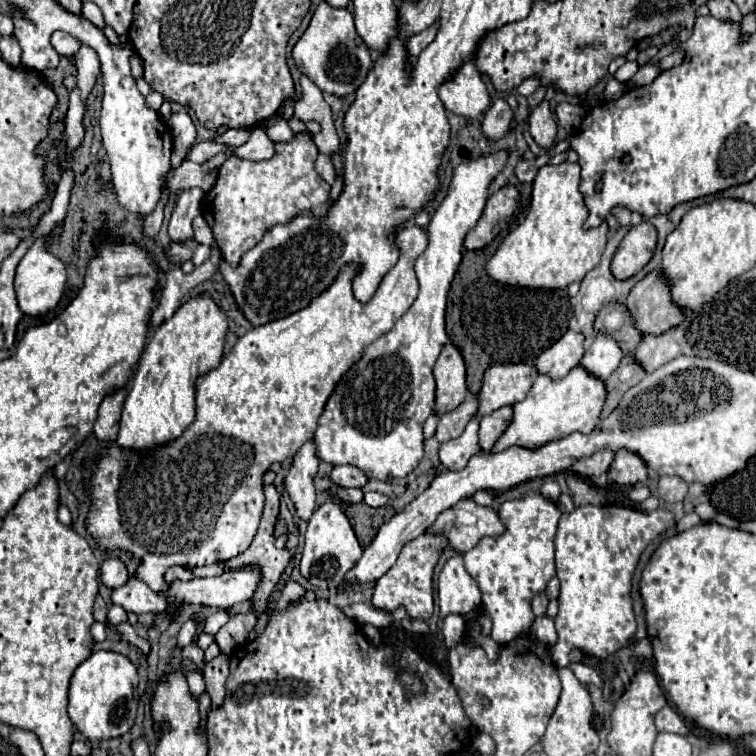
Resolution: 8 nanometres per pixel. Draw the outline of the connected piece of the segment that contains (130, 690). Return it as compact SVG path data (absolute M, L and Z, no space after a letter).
M94 652L88 660L84 660L72 680L70 680L70 702L68 714L74 726L88 740L108 740L114 736L126 734L136 720L138 710L138 672L136 666L118 652Z

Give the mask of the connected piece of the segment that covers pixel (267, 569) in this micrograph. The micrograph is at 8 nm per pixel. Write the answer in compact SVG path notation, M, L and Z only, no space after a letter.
M268 484L268 486L264 486L264 494L266 494L266 506L264 506L264 512L262 512L262 520L260 520L258 532L256 532L256 536L254 536L254 540L252 540L250 548L248 548L246 552L242 552L240 556L236 556L236 558L232 558L232 560L224 562L224 564L226 564L226 568L242 568L242 566L260 566L260 568L262 568L262 574L264 574L264 580L262 580L262 588L258 588L258 592L254 594L254 602L256 602L256 606L254 606L254 614L256 614L256 616L264 612L268 596L272 594L272 590L274 590L276 582L280 580L282 572L286 570L286 566L288 566L288 562L290 562L290 552L288 552L286 548L278 550L278 548L274 546L274 534L272 534L272 532L274 532L274 524L276 524L276 518L278 518L280 494L278 494L278 490L274 488L274 484Z

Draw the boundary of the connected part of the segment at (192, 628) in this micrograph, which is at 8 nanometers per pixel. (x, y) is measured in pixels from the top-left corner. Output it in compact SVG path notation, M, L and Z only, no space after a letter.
M186 620L186 622L182 624L182 628L180 628L176 646L178 646L178 648L184 648L184 646L188 646L194 638L196 638L196 620Z

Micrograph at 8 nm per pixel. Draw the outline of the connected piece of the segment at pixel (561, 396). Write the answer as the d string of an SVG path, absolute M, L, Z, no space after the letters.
M580 366L570 370L570 374L564 376L562 380L550 380L548 376L540 374L532 384L528 396L522 402L514 404L512 422L504 430L504 434L498 438L492 452L504 452L512 446L538 450L548 442L566 438L572 432L590 434L600 420L604 396L606 396L604 384L600 380L594 380Z

